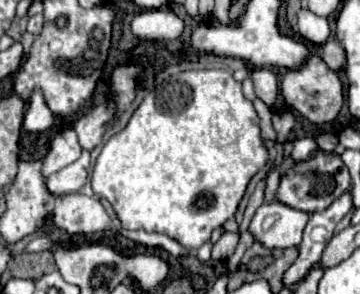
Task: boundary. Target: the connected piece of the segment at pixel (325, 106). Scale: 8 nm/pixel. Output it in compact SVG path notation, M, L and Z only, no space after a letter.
M312 55L302 69L298 71L288 71L282 77L280 83L280 91L284 101L298 111L302 117L306 117L310 123L330 123L338 117L342 103L344 103L344 93L342 93L342 81L338 79L336 71L332 71L330 67L326 67L326 63L318 57Z

